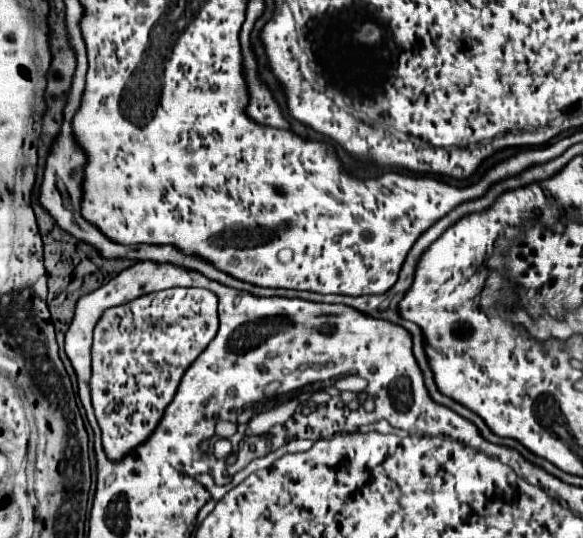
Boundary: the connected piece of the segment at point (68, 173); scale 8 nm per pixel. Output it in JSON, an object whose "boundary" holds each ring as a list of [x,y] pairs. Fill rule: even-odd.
{"boundary":[[[76,68],[74,76],[72,76],[72,84],[70,90],[66,94],[66,106],[64,106],[64,120],[60,126],[60,134],[56,136],[50,154],[46,158],[46,168],[44,168],[44,178],[40,184],[40,196],[38,202],[40,206],[56,220],[56,224],[68,232],[70,236],[74,236],[76,240],[82,240],[90,246],[94,246],[100,256],[130,256],[134,260],[150,260],[150,262],[158,262],[158,264],[178,264],[182,266],[186,262],[186,256],[182,256],[182,252],[178,252],[174,246],[122,246],[122,244],[114,244],[110,240],[106,240],[106,236],[92,224],[88,224],[82,216],[80,216],[80,196],[82,196],[82,164],[86,162],[84,154],[80,152],[80,148],[74,144],[74,136],[72,136],[72,116],[76,114],[78,106],[80,106],[80,98],[82,98],[82,90],[84,90],[84,76],[86,76],[86,68]]]}

